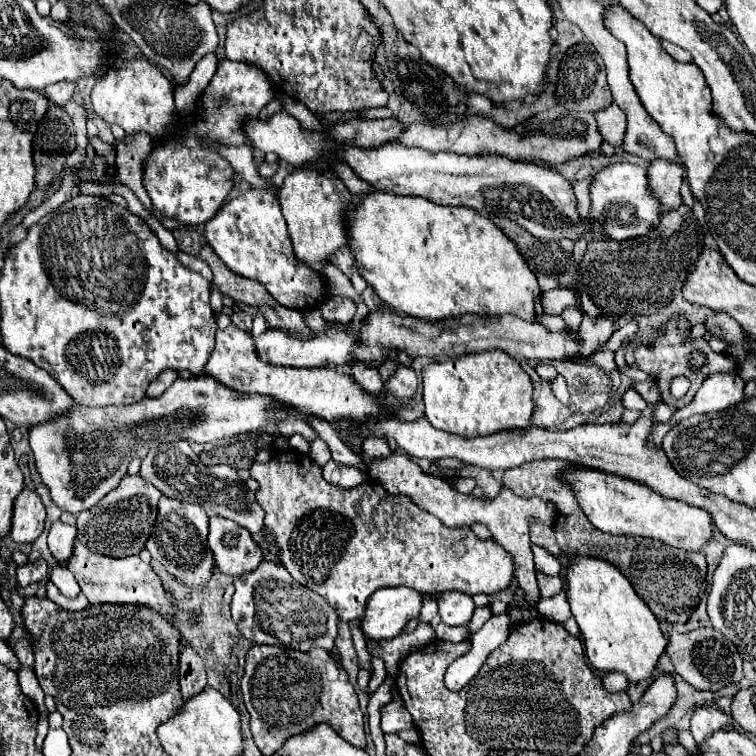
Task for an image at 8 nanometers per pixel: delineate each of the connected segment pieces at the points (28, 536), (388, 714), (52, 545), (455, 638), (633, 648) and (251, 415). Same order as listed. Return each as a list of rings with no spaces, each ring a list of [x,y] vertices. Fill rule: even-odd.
[[[25,488],[15,500],[11,538],[19,544],[31,544],[43,532],[43,524],[45,524],[45,506],[41,504],[37,492]]]
[[[401,700],[389,702],[389,704],[383,708],[381,728],[383,728],[385,734],[397,734],[399,728],[413,728],[411,714],[407,712],[407,708],[403,706]]]
[[[53,522],[49,528],[49,550],[55,558],[57,564],[67,562],[73,556],[73,542],[75,542],[77,528],[63,524],[63,522]]]
[[[439,624],[437,626],[437,638],[443,640],[443,642],[461,642],[465,638],[469,638],[467,634],[467,628],[465,626],[447,626],[447,624]]]
[[[579,556],[575,564],[569,564],[569,568],[565,570],[565,576],[569,584],[567,598],[571,604],[571,612],[579,624],[583,644],[585,644],[585,656],[591,668],[595,668],[597,672],[621,672],[627,676],[629,684],[639,684],[651,678],[661,654],[667,648],[667,640],[659,630],[659,620],[647,608],[647,604],[635,594],[633,586],[625,580],[625,576],[605,560],[583,558],[583,556]]]
[[[201,374],[193,378],[177,378],[171,388],[163,392],[161,398],[155,400],[141,400],[133,406],[117,408],[117,406],[105,406],[105,408],[87,408],[87,406],[75,406],[71,412],[71,418],[55,418],[47,424],[33,426],[29,430],[29,444],[35,456],[37,472],[43,480],[43,484],[51,492],[51,500],[65,512],[71,512],[73,516],[81,514],[87,508],[93,508],[107,492],[111,492],[121,478],[127,474],[127,464],[133,458],[143,458],[155,444],[175,442],[175,440],[189,440],[189,442],[219,442],[225,438],[249,434],[249,432],[261,432],[267,424],[279,424],[279,420],[285,420],[287,416],[295,416],[295,412],[287,412],[287,408],[273,408],[271,400],[267,396],[247,396],[241,392],[231,392],[231,388],[223,388],[213,376]]]

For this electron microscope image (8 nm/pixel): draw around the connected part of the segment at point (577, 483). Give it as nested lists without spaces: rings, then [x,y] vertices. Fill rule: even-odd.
[[[589,468],[569,472],[565,480],[573,484],[583,514],[601,532],[617,536],[645,536],[687,552],[703,550],[703,546],[707,546],[713,538],[715,524],[705,510],[683,500],[665,498],[641,482]]]

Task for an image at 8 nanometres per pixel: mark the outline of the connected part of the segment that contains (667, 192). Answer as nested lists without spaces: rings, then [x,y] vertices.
[[[657,158],[647,166],[647,182],[653,196],[659,200],[661,214],[683,204],[679,188],[683,182],[683,168],[677,162]]]

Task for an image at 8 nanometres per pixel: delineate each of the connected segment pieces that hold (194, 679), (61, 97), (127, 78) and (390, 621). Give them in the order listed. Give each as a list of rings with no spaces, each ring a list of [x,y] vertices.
[[[185,646],[181,650],[179,684],[181,684],[183,702],[191,700],[191,696],[197,696],[199,692],[203,692],[203,686],[207,686],[205,664],[203,664],[203,660],[197,656],[197,652],[191,646]]]
[[[59,82],[59,84],[51,84],[45,88],[45,96],[57,104],[57,106],[65,106],[71,96],[73,96],[73,90],[75,90],[75,84],[73,82]]]
[[[119,60],[115,68],[107,68],[107,72],[97,78],[91,100],[99,118],[103,118],[107,124],[119,124],[127,134],[145,130],[153,138],[161,138],[167,130],[165,126],[175,114],[171,80],[167,80],[163,72],[149,60]]]
[[[381,588],[367,602],[361,630],[371,642],[391,640],[403,632],[411,618],[419,616],[419,610],[419,592],[413,592],[411,588]]]

